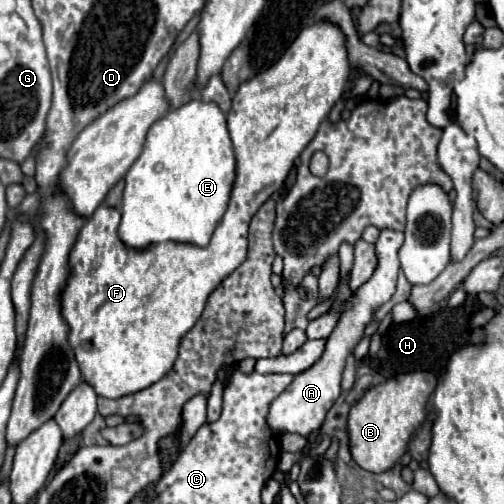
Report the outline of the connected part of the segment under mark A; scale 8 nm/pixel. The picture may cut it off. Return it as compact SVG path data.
M384 229L380 233L380 237L376 241L376 253L378 253L378 267L376 267L376 271L372 273L372 277L354 295L354 305L346 313L342 313L336 329L328 337L324 355L310 369L298 373L294 377L294 381L288 385L288 389L284 393L280 393L272 401L272 405L268 409L268 417L266 417L266 425L272 431L278 431L278 433L286 433L288 431L288 433L296 433L296 435L308 437L312 431L316 431L322 425L328 409L332 407L332 403L340 395L340 379L342 379L346 357L352 353L356 343L362 339L364 327L372 321L374 309L378 305L386 303L394 295L394 291L396 291L396 277L398 277L398 269L400 269L400 261L398 261L400 247L402 247L402 233L400 231Z

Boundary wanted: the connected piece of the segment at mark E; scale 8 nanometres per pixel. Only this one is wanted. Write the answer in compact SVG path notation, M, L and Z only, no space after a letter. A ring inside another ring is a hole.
M194 97L190 103L178 109L170 109L150 127L140 157L134 161L124 177L126 187L122 199L122 221L118 227L120 239L128 247L144 247L148 243L160 241L196 243L204 247L210 241L220 217L224 215L224 209L228 207L232 183L236 177L234 167L236 161L226 127L226 115L218 109L216 103L204 103Z

